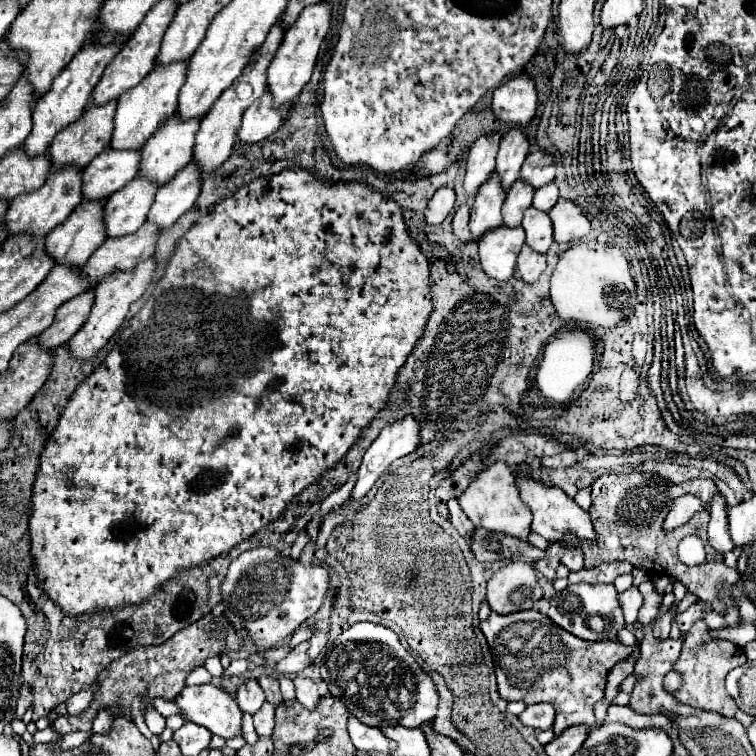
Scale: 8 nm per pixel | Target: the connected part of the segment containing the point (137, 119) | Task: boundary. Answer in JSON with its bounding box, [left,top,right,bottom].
[110,61,188,149]

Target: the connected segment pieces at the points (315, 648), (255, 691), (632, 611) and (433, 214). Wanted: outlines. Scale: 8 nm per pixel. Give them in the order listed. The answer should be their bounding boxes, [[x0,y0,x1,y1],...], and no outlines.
[[310,631,328,661],[236,679,266,715],[618,586,643,624],[426,185,456,225]]

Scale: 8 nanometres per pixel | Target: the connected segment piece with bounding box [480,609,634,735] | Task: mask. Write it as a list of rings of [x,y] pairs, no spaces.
[[[536,609],[508,615],[490,613],[486,621],[480,621],[480,629],[494,657],[500,697],[506,701],[524,701],[528,705],[542,701],[554,705],[556,735],[568,725],[598,725],[594,705],[604,699],[606,675],[618,659],[626,659],[634,651],[634,647],[626,647],[618,641],[578,639],[548,621],[548,617]]]

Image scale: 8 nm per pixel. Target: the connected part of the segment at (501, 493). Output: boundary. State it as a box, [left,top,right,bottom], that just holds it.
[458,461,530,539]

